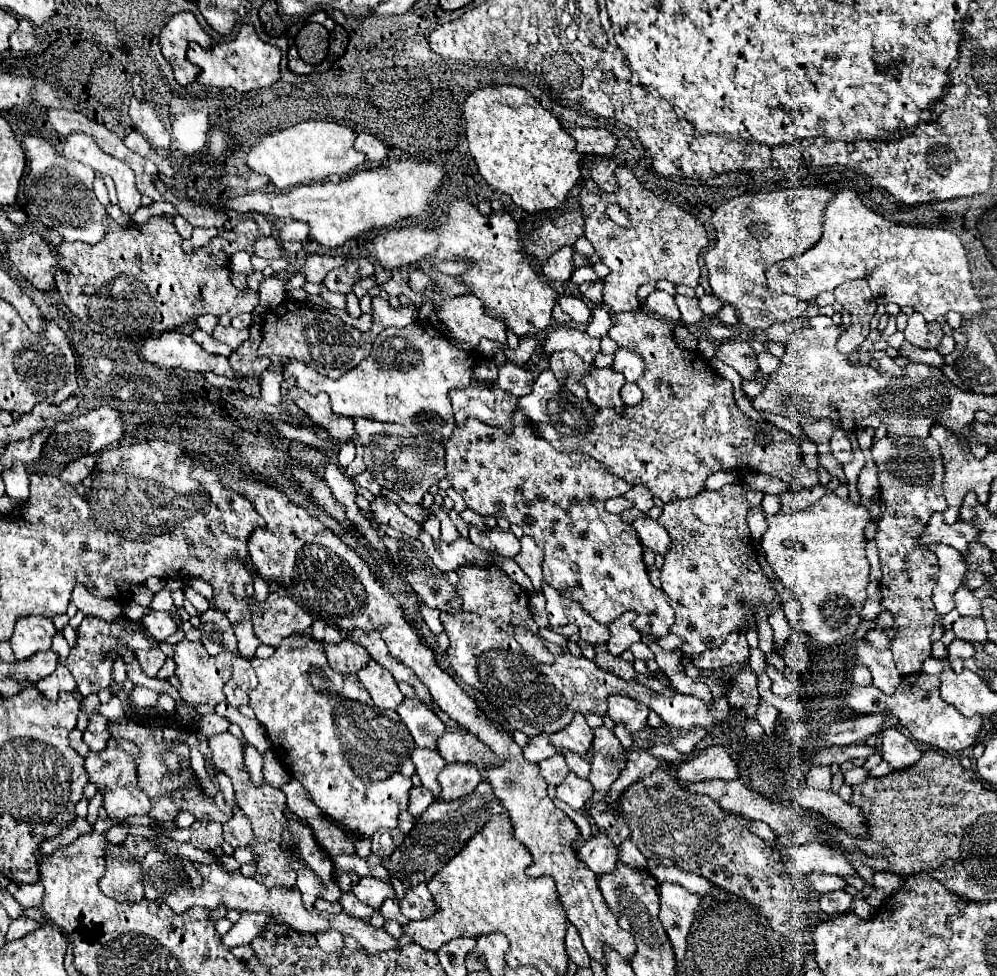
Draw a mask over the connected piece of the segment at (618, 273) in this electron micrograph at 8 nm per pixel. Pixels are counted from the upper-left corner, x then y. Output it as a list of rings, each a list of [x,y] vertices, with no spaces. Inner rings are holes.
[[[615,169],[617,191],[607,193],[595,187],[593,180],[588,179],[579,193],[579,201],[585,221],[584,235],[591,241],[595,251],[601,255],[601,261],[611,269],[603,279],[603,301],[613,309],[613,313],[635,311],[639,309],[637,289],[645,283],[667,279],[673,285],[699,285],[699,253],[707,247],[709,239],[703,223],[671,201],[661,201],[661,215],[651,215],[651,191],[633,175],[631,169]],[[609,203],[617,203],[631,215],[631,227],[619,229],[605,213]]]

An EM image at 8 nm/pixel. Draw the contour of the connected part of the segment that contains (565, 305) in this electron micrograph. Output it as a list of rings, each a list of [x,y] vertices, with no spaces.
[[[565,295],[565,297],[559,299],[559,305],[575,323],[587,323],[589,317],[591,317],[591,309],[587,307],[587,303],[577,299],[577,297]]]

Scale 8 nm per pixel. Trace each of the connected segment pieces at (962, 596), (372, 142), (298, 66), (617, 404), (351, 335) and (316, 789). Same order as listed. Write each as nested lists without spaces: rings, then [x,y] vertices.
[[[959,587],[953,595],[953,601],[961,617],[981,617],[981,601],[977,601],[967,587]]]
[[[361,133],[361,135],[357,135],[355,147],[357,147],[359,151],[363,151],[369,161],[383,161],[383,159],[387,157],[387,147],[383,145],[383,141],[379,141],[377,137],[373,137],[371,133]]]
[[[291,43],[291,47],[289,47],[288,54],[289,69],[291,69],[293,73],[313,73],[313,71],[315,71],[311,65],[307,65],[307,63],[299,57],[297,48],[293,43]]]
[[[611,367],[609,369],[593,369],[585,379],[583,379],[587,391],[589,391],[589,401],[597,407],[609,407],[615,409],[617,413],[621,413],[625,409],[625,403],[619,395],[621,387],[623,387],[623,375],[615,373]]]
[[[289,299],[289,307],[283,303],[279,305],[273,313],[267,315],[265,325],[263,325],[263,341],[259,345],[259,357],[269,357],[269,355],[281,355],[285,359],[297,359],[315,371],[319,371],[325,377],[339,379],[353,367],[357,367],[365,357],[371,353],[371,345],[375,337],[395,325],[395,327],[405,327],[417,319],[417,307],[391,307],[385,299],[383,301],[373,301],[373,329],[369,333],[361,333],[355,327],[345,325],[341,319],[313,311],[309,305],[301,305],[293,299]]]
[[[311,635],[285,637],[275,653],[267,659],[251,659],[259,685],[249,693],[249,707],[255,711],[257,721],[265,727],[275,755],[283,767],[307,789],[311,801],[335,823],[343,825],[355,835],[371,837],[377,829],[395,829],[397,817],[407,809],[409,789],[413,787],[411,775],[415,765],[411,753],[415,741],[403,725],[397,711],[375,709],[371,695],[361,685],[357,675],[343,675],[329,667],[323,645]]]

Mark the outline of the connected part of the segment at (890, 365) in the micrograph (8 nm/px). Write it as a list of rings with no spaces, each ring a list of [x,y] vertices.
[[[875,351],[873,357],[879,361],[879,367],[881,367],[885,373],[891,373],[891,375],[895,375],[895,377],[901,375],[901,367],[897,367],[895,361],[893,361],[885,351]]]

